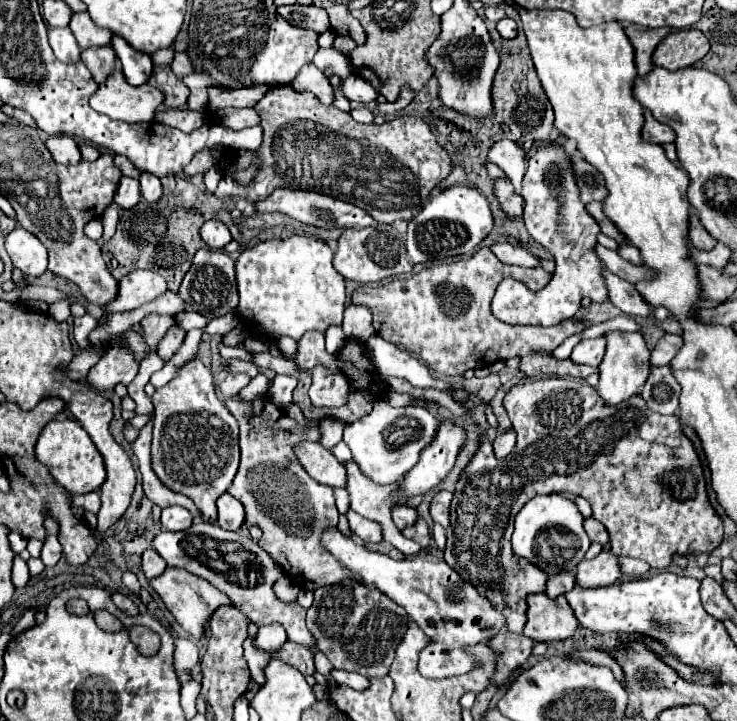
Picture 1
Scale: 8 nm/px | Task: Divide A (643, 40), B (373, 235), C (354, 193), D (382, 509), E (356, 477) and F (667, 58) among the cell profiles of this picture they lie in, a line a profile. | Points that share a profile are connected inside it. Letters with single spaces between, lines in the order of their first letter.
A
B
C
D E
F

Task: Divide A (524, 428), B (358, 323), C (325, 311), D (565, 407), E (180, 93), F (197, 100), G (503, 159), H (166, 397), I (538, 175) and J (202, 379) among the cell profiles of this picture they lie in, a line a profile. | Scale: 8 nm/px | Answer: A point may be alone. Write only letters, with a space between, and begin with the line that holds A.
A D
B
C
E
F
G
H J
I

